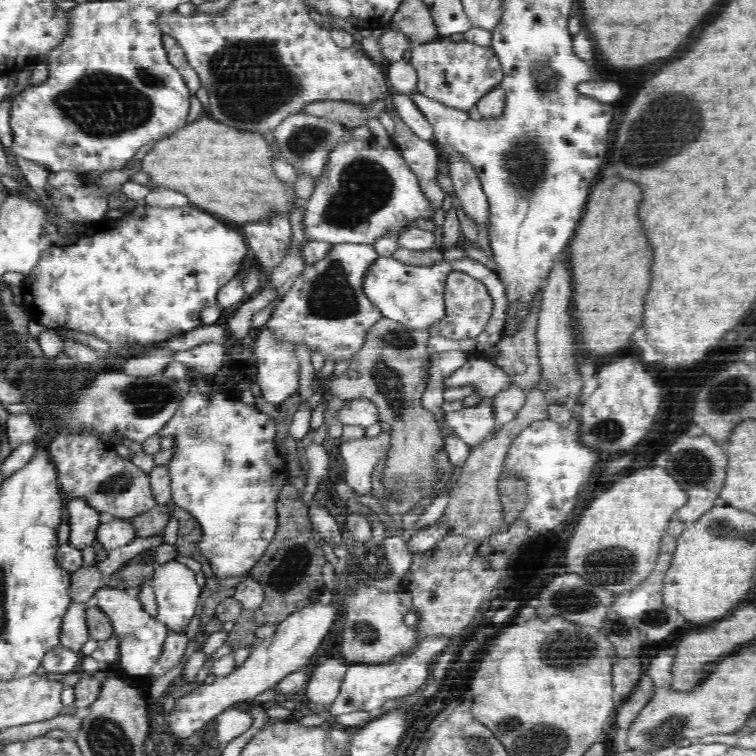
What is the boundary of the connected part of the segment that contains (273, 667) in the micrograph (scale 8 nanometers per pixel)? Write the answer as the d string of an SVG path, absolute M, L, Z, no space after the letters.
M317 601L293 611L286 620L276 624L273 636L256 642L254 648L250 650L249 657L234 672L216 677L211 685L201 686L199 690L176 699L174 709L166 718L166 729L175 740L189 738L197 730L207 727L208 723L226 708L232 707L236 702L253 699L268 688L274 687L291 672L305 667L310 662L310 657L320 648L326 634L330 632L336 614L338 608L332 601L329 603Z

